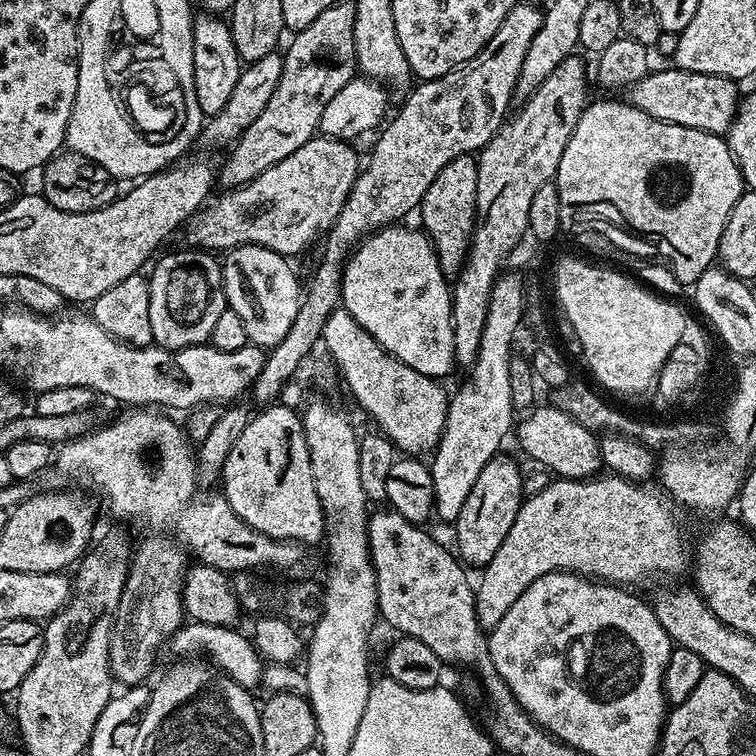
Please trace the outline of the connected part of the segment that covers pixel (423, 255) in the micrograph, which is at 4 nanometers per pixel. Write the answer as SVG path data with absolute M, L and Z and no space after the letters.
M389 226L381 228L379 232L374 232L370 236L364 237L356 246L355 252L348 257L348 261L344 263L344 273L342 274L342 286L340 287L340 299L342 306L354 318L354 322L358 322L358 326L362 326L362 330L366 330L366 334L370 334L374 338L374 342L378 342L388 353L396 360L400 360L406 366L410 366L414 370L418 370L422 374L433 378L444 378L451 368L457 367L456 355L454 354L454 334L452 333L452 293L450 291L449 277L445 276L444 271L440 268L440 263L436 257L434 246L428 240L427 235L423 231L415 232L412 228L400 228L404 226Z

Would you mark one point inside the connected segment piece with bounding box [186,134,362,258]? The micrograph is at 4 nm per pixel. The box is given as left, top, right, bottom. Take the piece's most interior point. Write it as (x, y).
(285, 209)

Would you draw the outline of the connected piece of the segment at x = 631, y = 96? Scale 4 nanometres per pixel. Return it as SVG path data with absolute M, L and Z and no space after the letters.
M669 66L661 72L649 71L647 76L627 89L626 100L638 110L650 114L650 118L658 118L662 122L690 126L694 130L724 136L732 127L732 121L736 119L738 111L736 88L738 88L737 81L725 76L698 74Z

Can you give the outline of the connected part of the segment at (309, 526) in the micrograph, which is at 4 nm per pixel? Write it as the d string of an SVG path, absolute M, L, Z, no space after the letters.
M277 402L271 406L264 406L259 409L260 413L249 419L246 430L234 442L230 454L226 454L226 462L222 469L222 481L224 488L222 494L246 522L254 530L266 534L275 540L295 540L297 544L311 546L325 539L326 521L324 511L318 498L318 490L314 486L314 470L310 470L310 450L306 446L306 434L304 433L303 419L292 408L287 408L284 402Z

